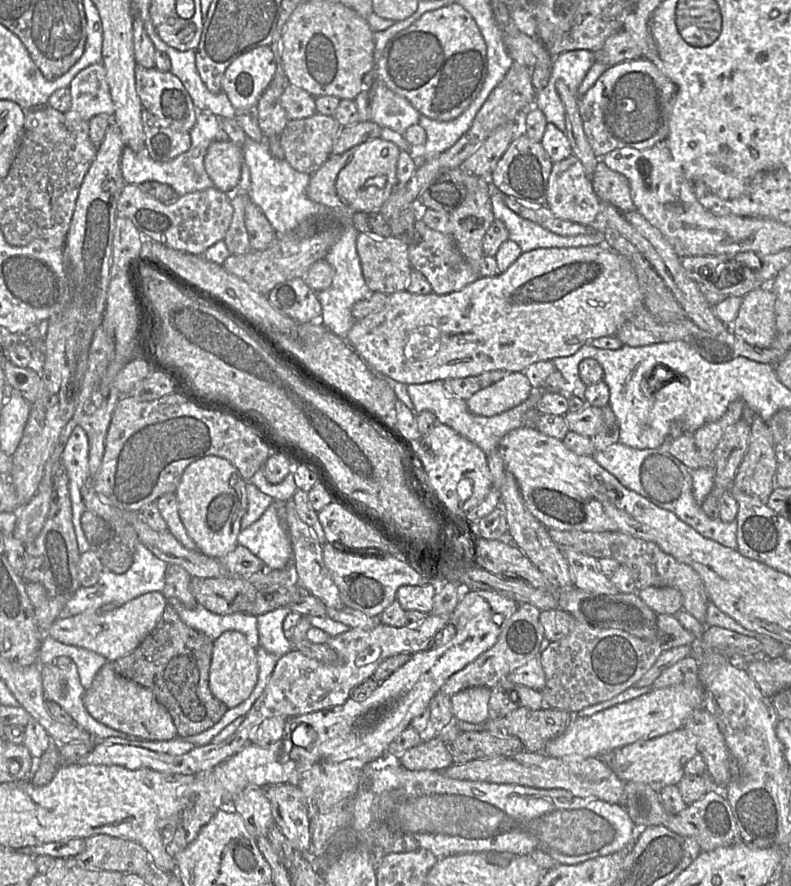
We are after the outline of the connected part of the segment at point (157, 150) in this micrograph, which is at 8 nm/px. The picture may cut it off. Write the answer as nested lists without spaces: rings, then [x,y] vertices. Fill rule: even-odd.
[[[144,109],[141,118],[146,151],[153,161],[169,162],[190,148],[189,133],[178,132],[161,125],[158,119]]]

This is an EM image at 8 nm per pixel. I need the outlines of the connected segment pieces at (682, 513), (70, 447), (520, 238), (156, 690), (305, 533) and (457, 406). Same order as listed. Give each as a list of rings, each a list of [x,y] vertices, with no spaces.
[[[617,442],[604,451],[595,451],[594,459],[624,486],[645,497],[658,507],[674,513],[702,536],[723,546],[737,549],[737,521],[710,519],[693,497],[690,469],[674,457],[667,444],[655,449],[635,449]]]
[[[77,425],[64,446],[61,463],[66,470],[69,480],[72,522],[80,554],[92,549],[81,528],[81,515],[86,510],[81,496],[81,487],[84,481],[90,477],[88,453],[87,434]]]
[[[495,190],[491,196],[494,218],[502,221],[508,232],[509,240],[519,245],[522,252],[540,248],[571,248],[595,246],[605,243],[602,232],[587,235],[560,236],[542,226],[522,218],[504,203],[504,195]]]
[[[167,603],[151,632],[131,653],[113,661],[112,665],[117,674],[153,693],[169,712],[178,737],[194,736],[214,726],[228,710],[209,689],[213,642],[203,632],[186,625]]]
[[[292,499],[286,501],[287,532],[289,534],[293,553],[292,570],[294,571],[298,585],[307,593],[319,598],[327,608],[341,609],[344,606],[338,587],[334,583],[331,574],[323,560],[323,545],[319,543],[314,532],[303,522],[295,509]]]
[[[443,380],[407,385],[407,391],[414,404],[415,413],[431,411],[436,416],[438,423],[447,425],[462,437],[476,444],[487,456],[498,449],[500,440],[508,432],[523,427],[526,413],[537,408],[537,403],[544,392],[543,390],[534,391],[526,401],[517,407],[493,417],[484,417],[471,413],[467,408],[467,401],[449,392],[445,388]]]

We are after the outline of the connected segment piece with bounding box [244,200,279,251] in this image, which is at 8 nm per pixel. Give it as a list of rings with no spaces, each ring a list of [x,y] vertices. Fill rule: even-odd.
[[[251,200],[245,206],[244,221],[251,251],[267,249],[279,236],[261,209]]]

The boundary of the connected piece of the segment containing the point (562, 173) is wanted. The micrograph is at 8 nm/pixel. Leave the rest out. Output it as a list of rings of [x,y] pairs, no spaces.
[[[575,155],[553,163],[547,186],[546,206],[556,217],[582,225],[595,225],[600,219],[602,202],[593,190],[591,178]]]

